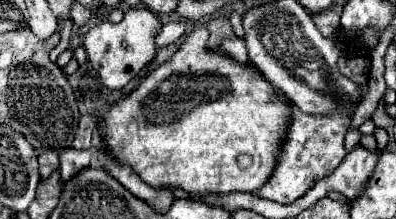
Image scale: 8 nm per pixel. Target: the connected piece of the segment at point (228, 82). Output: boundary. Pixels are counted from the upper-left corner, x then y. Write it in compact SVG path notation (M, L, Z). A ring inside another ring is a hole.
M200 26L196 28L184 42L182 50L178 50L174 54L174 58L162 66L158 66L156 70L152 70L144 82L130 92L126 98L118 100L104 116L100 122L100 130L102 130L102 138L106 144L106 150L112 158L116 158L120 164L130 166L146 184L150 186L170 186L170 188L180 188L184 192L188 192L190 196L204 196L204 194L230 194L230 192L256 192L272 174L274 164L276 164L276 156L282 148L284 136L286 136L286 124L290 124L290 104L286 98L276 98L272 94L272 84L252 66L248 64L238 64L228 56L222 56L218 52L210 52L206 50L206 28Z

